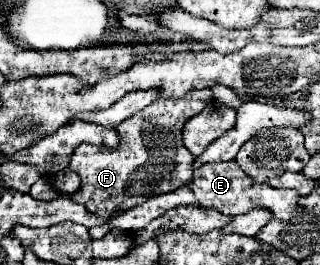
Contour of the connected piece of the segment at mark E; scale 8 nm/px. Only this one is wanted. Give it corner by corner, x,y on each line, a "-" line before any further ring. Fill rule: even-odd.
235,160
229,162
207,162
199,168
195,168
193,182
189,188
195,192
199,204
203,208
215,208
227,216
237,216
237,214
247,214
253,208
269,208
277,220
289,222
297,220
303,216
303,206
299,206
299,192
297,190
279,190
271,188
267,184
257,184
253,182

